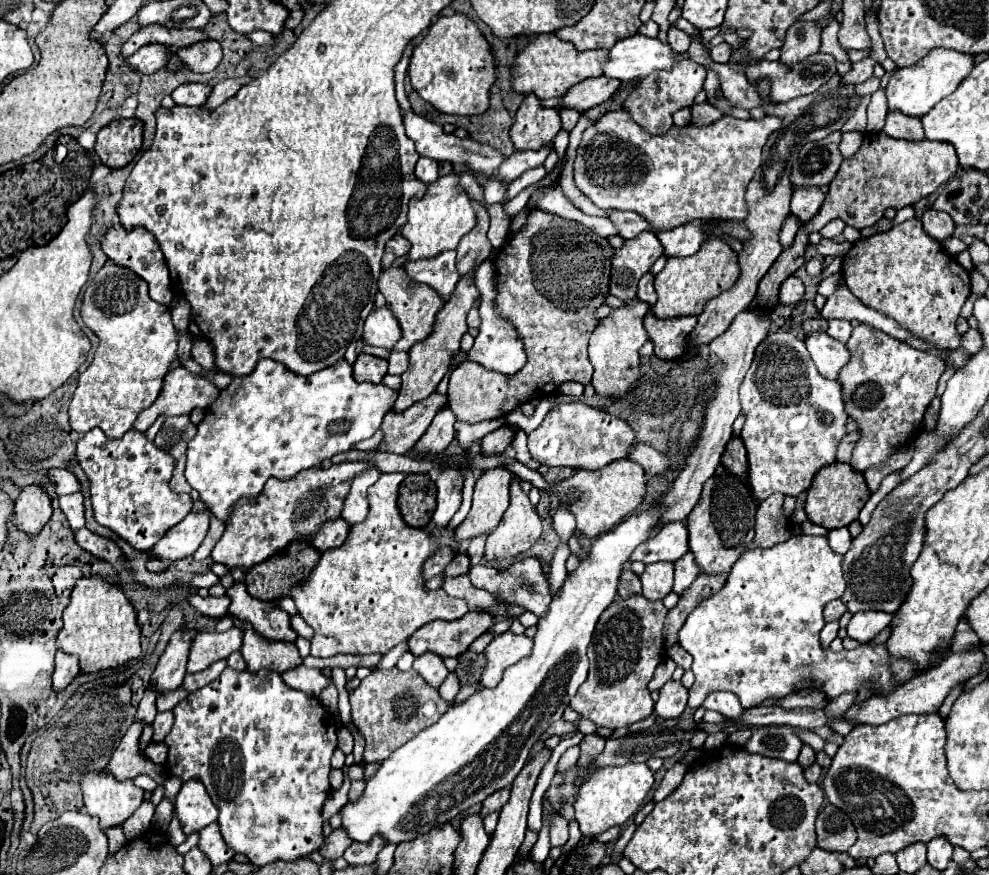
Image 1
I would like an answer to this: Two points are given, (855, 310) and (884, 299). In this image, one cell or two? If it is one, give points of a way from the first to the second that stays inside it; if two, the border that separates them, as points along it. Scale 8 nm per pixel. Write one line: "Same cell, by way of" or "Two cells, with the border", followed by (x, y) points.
Two cells, with the border (846, 285), (862, 304), (873, 308), (876, 312), (884, 314), (884, 316), (888, 316), (888, 318), (893, 318), (898, 324)

